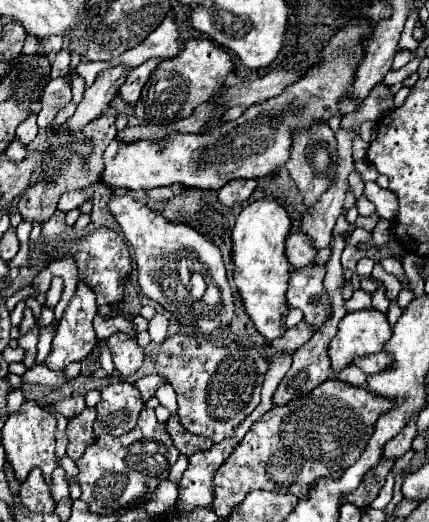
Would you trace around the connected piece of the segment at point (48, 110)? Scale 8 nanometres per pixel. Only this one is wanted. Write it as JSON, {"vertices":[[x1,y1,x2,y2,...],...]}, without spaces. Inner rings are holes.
{"vertices":[[66,76,62,78,56,78,56,80,50,80,42,92,42,110,38,114,38,126,40,128,46,128,54,116,58,114,58,110,62,110,68,102,72,100,72,94,70,94,70,82]]}

